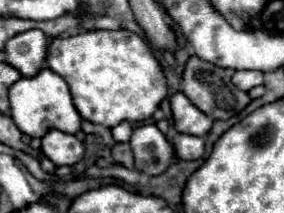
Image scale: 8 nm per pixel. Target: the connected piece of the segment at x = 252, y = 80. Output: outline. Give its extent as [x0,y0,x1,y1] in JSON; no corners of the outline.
[232,70,264,92]

